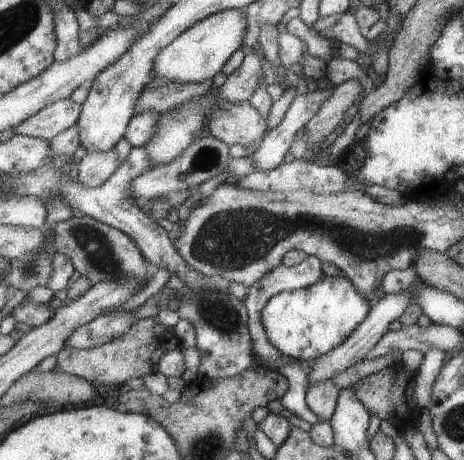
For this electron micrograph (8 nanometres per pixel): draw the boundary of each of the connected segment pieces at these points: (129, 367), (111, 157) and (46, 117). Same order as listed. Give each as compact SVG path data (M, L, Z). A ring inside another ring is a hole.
M157 315L137 321L132 328L121 337L109 343L91 349L64 348L58 353L58 362L54 370L77 377L84 377L95 385L124 385L129 378L142 378L158 370L160 358L167 352L177 349L179 338L175 328L163 326Z
M117 152L88 153L78 165L78 175L87 187L99 187L105 184L118 170Z
M71 98L62 99L43 108L35 117L23 122L17 133L44 140L51 140L78 123L82 114L82 105Z

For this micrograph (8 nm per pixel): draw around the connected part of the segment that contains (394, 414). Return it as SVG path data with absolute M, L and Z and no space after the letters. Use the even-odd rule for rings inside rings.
M395 363L367 375L352 387L355 388L357 398L367 406L373 416L377 416L381 421L390 420L404 434L405 430L418 426L421 416L422 408L413 399L416 375L417 371L409 372L402 363Z

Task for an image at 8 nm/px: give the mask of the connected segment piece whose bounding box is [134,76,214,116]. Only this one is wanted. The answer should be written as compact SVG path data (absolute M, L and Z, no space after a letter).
M157 76L144 87L141 97L136 101L134 114L152 111L163 116L187 100L204 96L213 86L211 79L198 84L182 84Z

